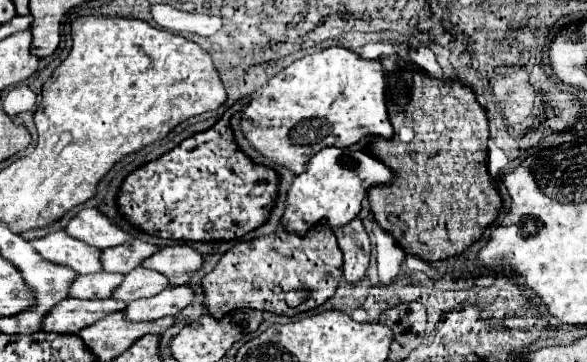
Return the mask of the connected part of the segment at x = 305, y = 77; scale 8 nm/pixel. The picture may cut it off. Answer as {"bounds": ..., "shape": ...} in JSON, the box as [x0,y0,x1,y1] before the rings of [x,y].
{"bounds":[240,46,394,174],"shape":[[[342,46],[326,48],[316,54],[304,56],[292,62],[282,72],[278,72],[262,88],[262,92],[246,104],[240,130],[246,136],[246,140],[264,158],[288,168],[294,174],[302,174],[302,166],[306,158],[312,158],[314,154],[318,154],[318,150],[326,146],[346,148],[368,136],[392,138],[394,130],[390,126],[388,112],[386,112],[386,100],[384,100],[384,88],[386,88],[384,74],[386,72],[378,60],[362,60],[358,54]]]}

